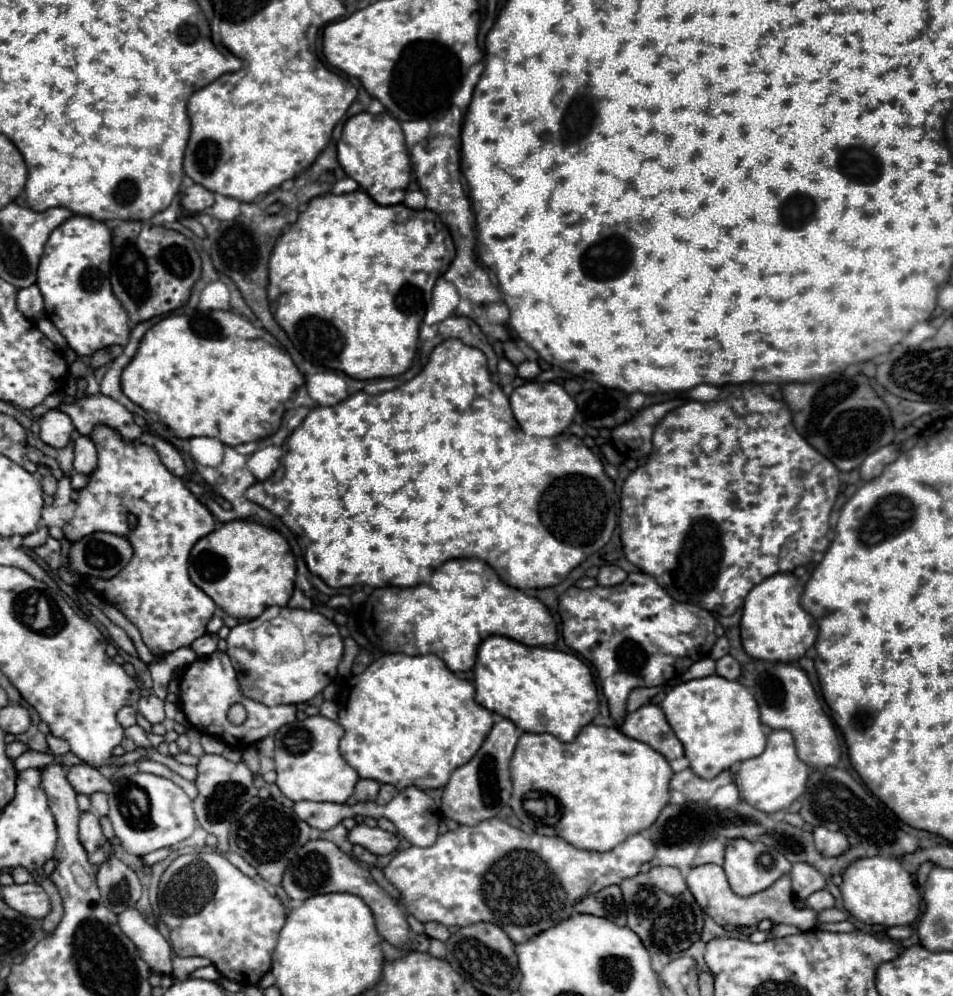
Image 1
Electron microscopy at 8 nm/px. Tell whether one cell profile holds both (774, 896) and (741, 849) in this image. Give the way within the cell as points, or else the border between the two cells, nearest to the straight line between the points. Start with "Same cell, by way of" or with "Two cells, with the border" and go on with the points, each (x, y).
Two cells, with the border (723, 866), (731, 889), (735, 892), (735, 895), (744, 898), (765, 891), (765, 889), (774, 885), (781, 877), (790, 876)

